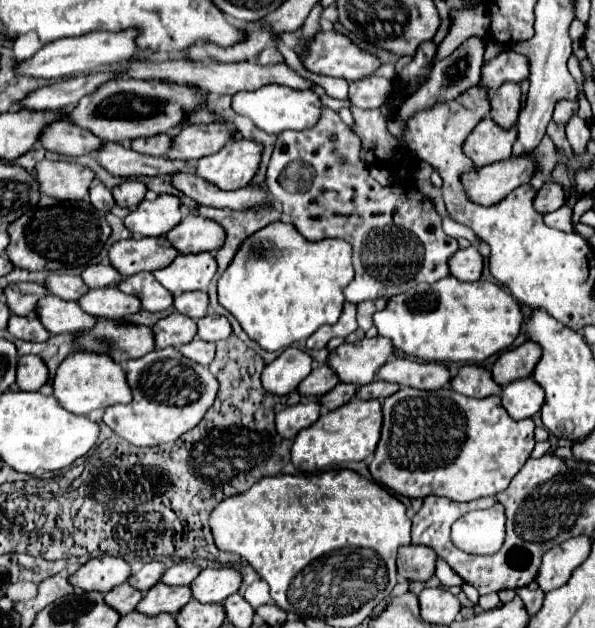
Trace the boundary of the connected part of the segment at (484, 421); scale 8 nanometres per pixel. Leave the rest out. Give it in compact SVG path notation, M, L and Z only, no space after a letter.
M406 386L382 402L382 412L382 434L368 470L376 482L406 498L446 496L456 502L470 502L482 496L494 496L508 488L510 480L526 464L534 448L536 426L532 418L520 422L512 420L502 408L498 396L486 396L478 400L456 394L450 388L424 392Z

